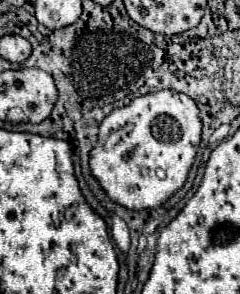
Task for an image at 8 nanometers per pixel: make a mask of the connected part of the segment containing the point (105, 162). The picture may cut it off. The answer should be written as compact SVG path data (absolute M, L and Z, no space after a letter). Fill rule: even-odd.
M159 90L139 98L133 98L123 108L113 110L105 120L99 124L97 144L89 152L89 168L91 176L99 182L103 192L109 196L111 202L125 206L127 210L147 210L157 208L165 200L169 200L187 180L187 174L195 162L197 148L201 142L201 118L197 104L181 92L173 90ZM157 120L157 138L153 136L153 122Z

